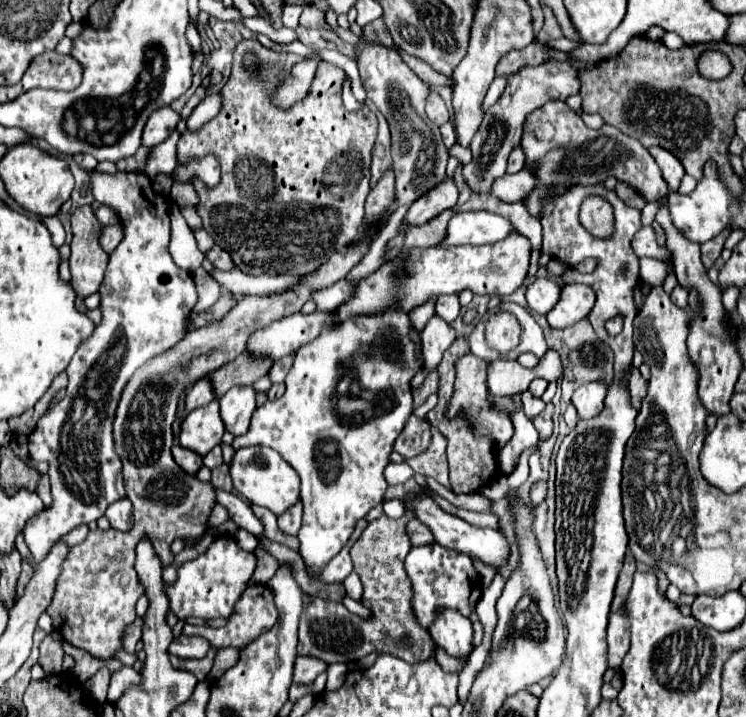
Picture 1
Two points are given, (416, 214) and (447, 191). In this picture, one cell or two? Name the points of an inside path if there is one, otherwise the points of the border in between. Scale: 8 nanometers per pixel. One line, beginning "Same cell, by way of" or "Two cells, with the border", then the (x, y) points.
Same cell, by way of (431, 205)

